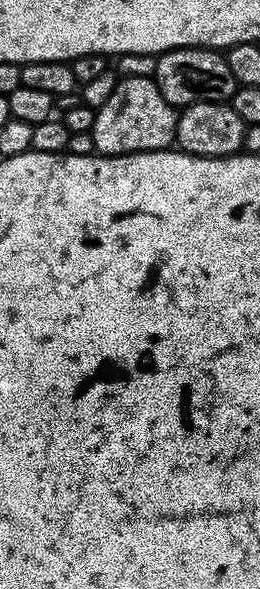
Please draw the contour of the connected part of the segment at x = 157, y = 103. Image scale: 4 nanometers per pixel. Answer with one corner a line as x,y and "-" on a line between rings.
122,76
116,90
112,90
112,98
97,108
94,114
94,151
103,156
126,156
130,152
161,152
175,143
176,122
178,112
173,104
169,104
160,94
158,83
149,76

